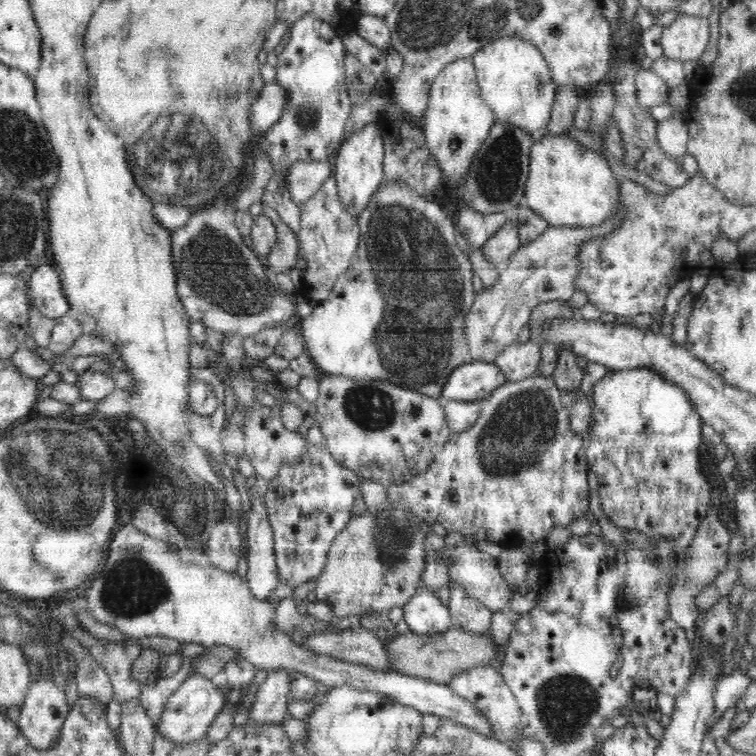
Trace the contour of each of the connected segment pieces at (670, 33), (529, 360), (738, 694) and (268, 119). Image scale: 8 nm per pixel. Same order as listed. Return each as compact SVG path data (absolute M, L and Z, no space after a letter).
M681 15L670 26L665 27L660 38L664 58L673 60L698 61L710 38L708 18Z
M526 341L510 344L497 354L494 364L510 382L532 377L535 375L541 357L540 342Z
M735 670L729 675L722 675L712 690L716 710L724 713L727 708L734 707L735 703L743 698L751 682L750 676L740 670Z
M266 83L261 88L259 97L255 98L249 108L252 135L260 136L278 120L282 120L282 113L287 109L285 104L288 97L285 88L275 83Z

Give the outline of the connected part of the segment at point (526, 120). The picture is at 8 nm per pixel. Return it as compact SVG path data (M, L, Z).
M500 37L489 42L483 50L474 54L471 58L477 72L482 99L494 113L495 121L502 122L505 127L522 128L529 134L542 134L544 128L550 122L554 95L558 85L552 80L550 68L543 55L533 44L518 37Z

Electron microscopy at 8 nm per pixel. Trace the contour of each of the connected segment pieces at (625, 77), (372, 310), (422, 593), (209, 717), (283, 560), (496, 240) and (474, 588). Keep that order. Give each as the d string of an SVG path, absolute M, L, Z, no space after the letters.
M616 58L616 60L612 61L612 64L614 64L612 66L614 86L612 87L614 87L614 97L616 97L612 122L618 124L620 133L622 133L623 146L625 146L624 154L617 162L628 164L630 168L634 168L638 172L644 172L652 180L662 182L662 184L666 184L666 186L670 186L672 189L684 186L690 178L688 172L682 166L682 161L672 159L672 157L668 157L662 151L662 147L660 147L657 139L656 123L653 119L650 120L649 109L644 108L638 101L635 76L638 70L641 69L639 62L628 62L627 60Z
M384 182L372 196L368 206L355 218L359 226L362 240L360 246L366 250L366 260L370 262L372 270L356 270L356 254L351 258L348 270L337 279L336 284L330 291L329 297L318 303L309 316L302 319L302 336L305 348L310 353L310 358L321 376L342 375L352 379L384 380L396 383L418 393L425 394L436 399L441 398L442 389L445 387L449 374L454 368L470 362L468 345L466 344L466 333L464 333L464 320L474 304L475 291L473 288L474 273L472 264L465 254L456 245L456 227L454 219L450 219L446 210L438 206L434 200L426 200L422 195L416 194L408 185L402 183Z
M420 586L402 608L404 621L416 634L444 633L453 626L449 608L430 588Z
M190 675L178 688L167 697L164 712L159 716L155 726L157 732L162 734L169 742L177 745L186 744L204 738L206 731L216 715L228 702L224 697L226 690L222 690L205 676Z
M310 444L298 463L282 466L265 495L280 582L296 588L323 573L330 546L348 526L353 502L359 496L360 477L338 465L326 446Z
M514 214L507 216L507 220L492 237L482 246L483 254L489 262L495 263L496 267L502 270L508 263L512 253L521 247L518 221Z
M444 548L450 580L478 600L492 613L508 608L517 589L510 587L500 569L480 558L472 558L465 548Z

